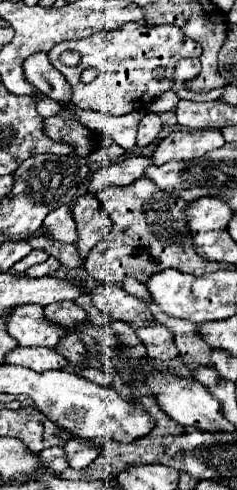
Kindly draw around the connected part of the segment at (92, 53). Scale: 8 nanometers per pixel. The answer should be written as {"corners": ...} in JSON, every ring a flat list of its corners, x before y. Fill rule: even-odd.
{"corners":[[133,22,123,24,117,30,97,32,91,38,57,44,49,52,51,64,71,84,71,90,73,90,71,102,77,108,105,112,105,114,127,114,133,110,145,110,159,94,163,94,165,90,169,90,173,86,175,64,187,56,193,56,193,58,201,56,201,48,191,38,187,38,179,28,175,28,175,26,141,26,141,24,133,24],[65,50,77,50,81,54,81,64,65,66,59,60,59,56],[83,66,97,68,97,78,91,84,83,84,79,78],[157,66,165,68,165,76,161,80,155,78,155,74,153,74,153,70]]}

